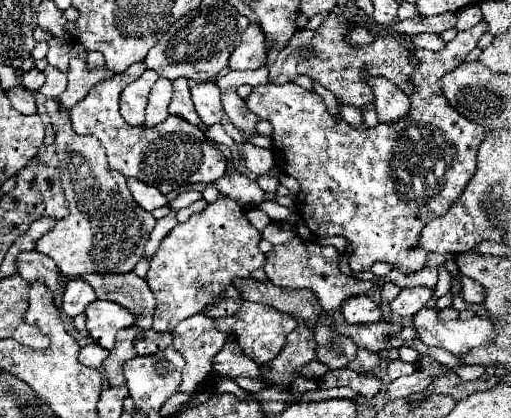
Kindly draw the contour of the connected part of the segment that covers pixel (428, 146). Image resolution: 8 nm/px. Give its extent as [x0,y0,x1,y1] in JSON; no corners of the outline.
[244,20,490,274]

